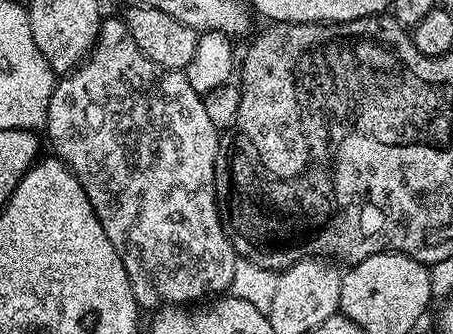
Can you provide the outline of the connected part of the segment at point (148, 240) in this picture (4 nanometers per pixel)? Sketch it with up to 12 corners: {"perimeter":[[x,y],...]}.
{"perimeter":[[104,18],[45,132],[143,309],[226,292],[221,131]]}

